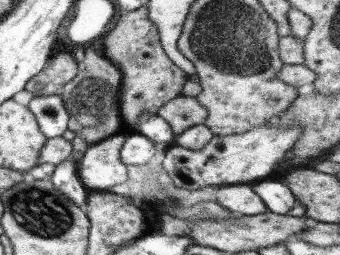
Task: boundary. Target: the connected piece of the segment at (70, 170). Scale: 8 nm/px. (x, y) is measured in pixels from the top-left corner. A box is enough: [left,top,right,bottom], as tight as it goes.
[48,137,89,209]

